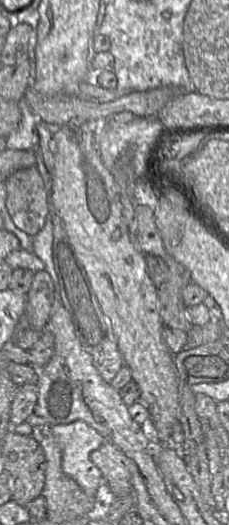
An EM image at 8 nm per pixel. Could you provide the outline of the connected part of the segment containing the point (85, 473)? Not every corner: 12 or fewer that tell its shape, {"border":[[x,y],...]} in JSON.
{"border":[[84,421],[53,425],[63,472],[89,497],[106,484],[90,455],[105,438]]}

